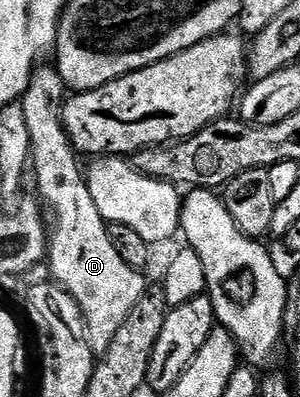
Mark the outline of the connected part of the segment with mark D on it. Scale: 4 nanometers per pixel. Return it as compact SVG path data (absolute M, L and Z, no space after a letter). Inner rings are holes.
M38 65L34 69L31 80L19 101L23 108L23 116L27 119L27 132L31 132L31 148L33 149L31 174L32 177L33 174L37 177L37 190L42 198L40 201L51 223L51 229L47 234L47 267L49 266L50 272L53 273L50 274L52 281L63 287L79 304L85 317L85 336L88 344L93 349L94 355L100 356L107 352L107 347L111 345L115 332L123 328L123 320L127 320L135 304L139 304L147 288L147 281L145 282L144 278L146 275L142 271L133 270L131 264L126 264L123 256L119 256L119 252L115 252L115 247L111 244L109 227L103 220L103 216L99 216L99 208L95 208L95 200L91 200L89 186L85 183L82 159L73 149L69 134L65 131L64 124L61 123L67 97L65 81L62 80L56 65L45 65Z

